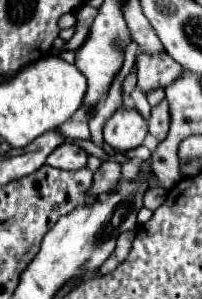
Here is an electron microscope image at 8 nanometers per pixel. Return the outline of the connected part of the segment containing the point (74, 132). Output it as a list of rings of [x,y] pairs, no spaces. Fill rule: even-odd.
[[[78,110],[78,112],[76,112],[71,119],[73,119],[73,121],[63,123],[57,128],[57,131],[65,137],[91,140],[91,135],[85,116],[81,116]]]

